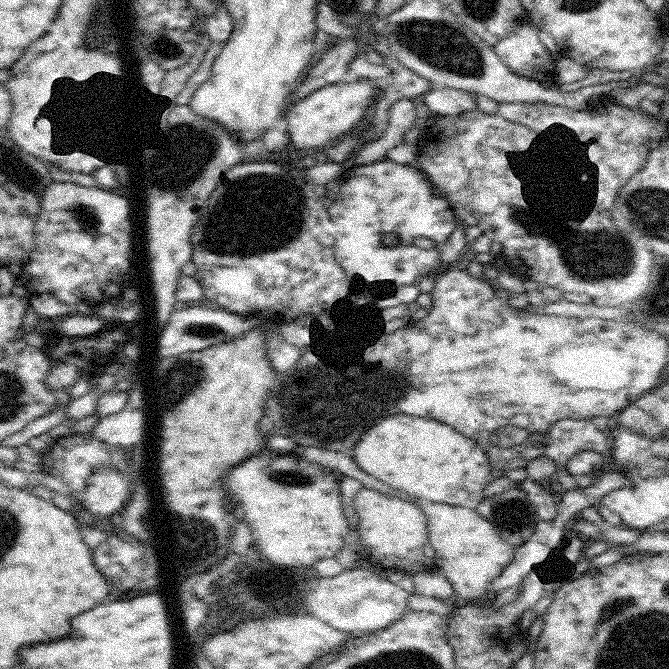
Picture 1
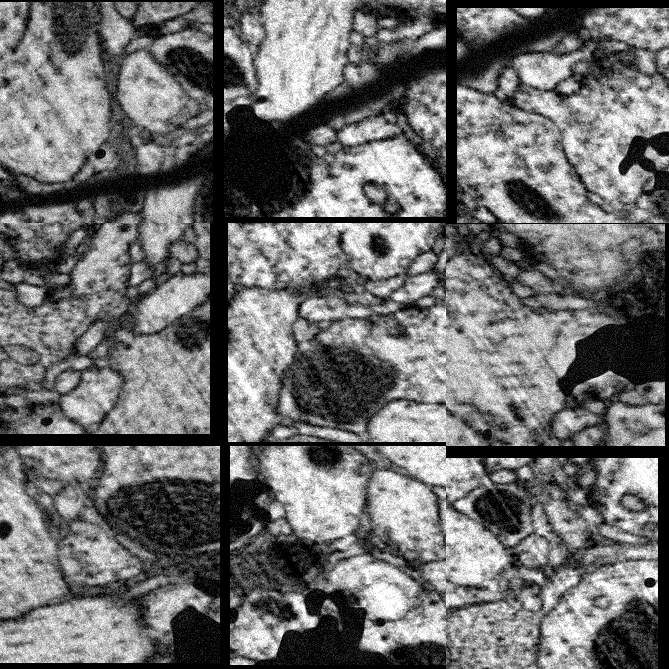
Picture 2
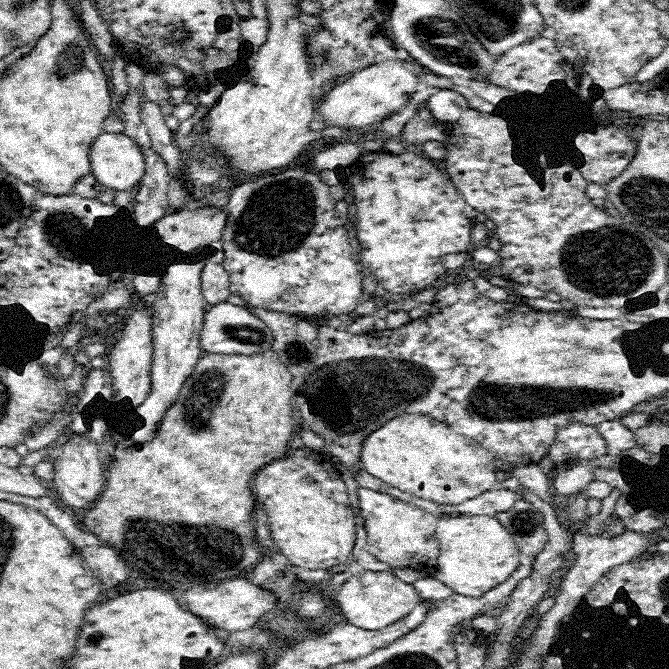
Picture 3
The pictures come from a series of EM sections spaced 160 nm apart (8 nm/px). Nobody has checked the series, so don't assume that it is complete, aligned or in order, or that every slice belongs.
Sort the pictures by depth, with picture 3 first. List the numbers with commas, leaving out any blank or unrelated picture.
3, 1, 2

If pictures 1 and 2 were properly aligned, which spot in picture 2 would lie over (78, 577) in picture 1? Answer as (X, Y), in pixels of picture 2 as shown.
(53, 568)

